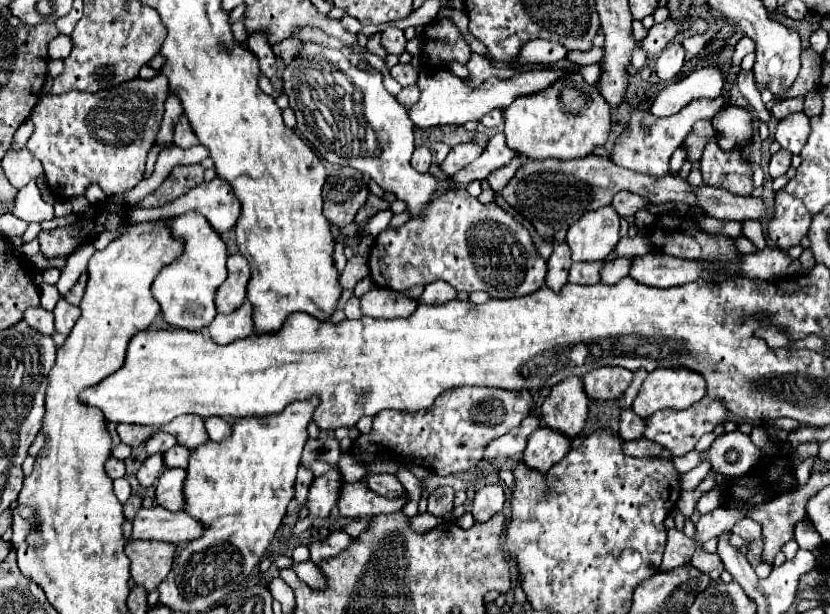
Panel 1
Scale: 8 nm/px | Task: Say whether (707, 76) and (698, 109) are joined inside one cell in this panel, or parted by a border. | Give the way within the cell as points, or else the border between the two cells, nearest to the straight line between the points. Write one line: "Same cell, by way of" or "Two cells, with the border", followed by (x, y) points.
Two cells, with the border (650, 110), (657, 118), (667, 118), (677, 114), (689, 102), (697, 98), (713, 99), (722, 95)

